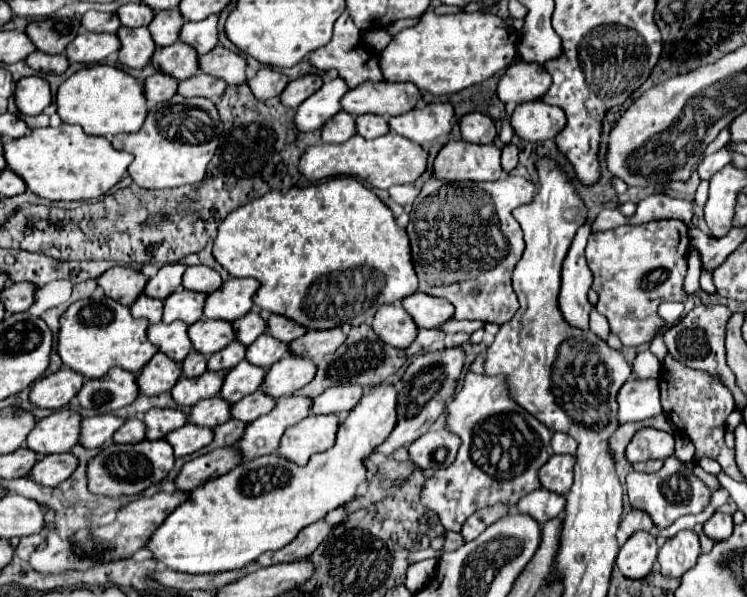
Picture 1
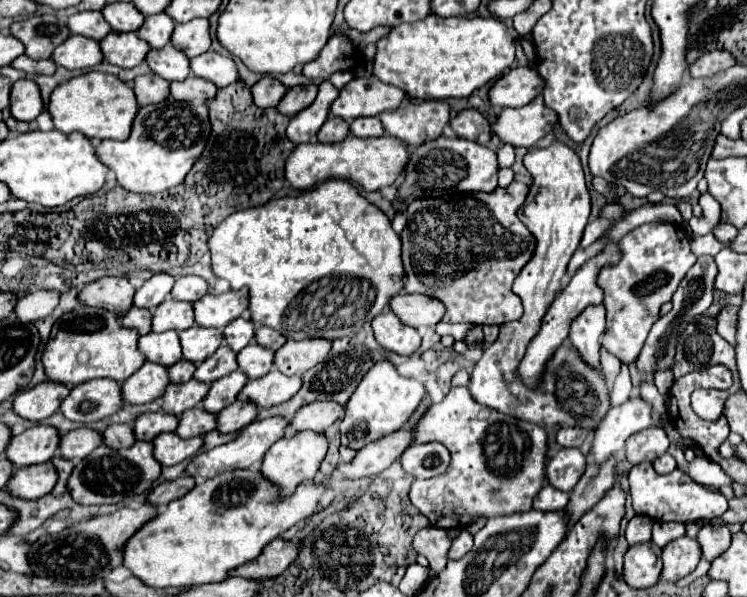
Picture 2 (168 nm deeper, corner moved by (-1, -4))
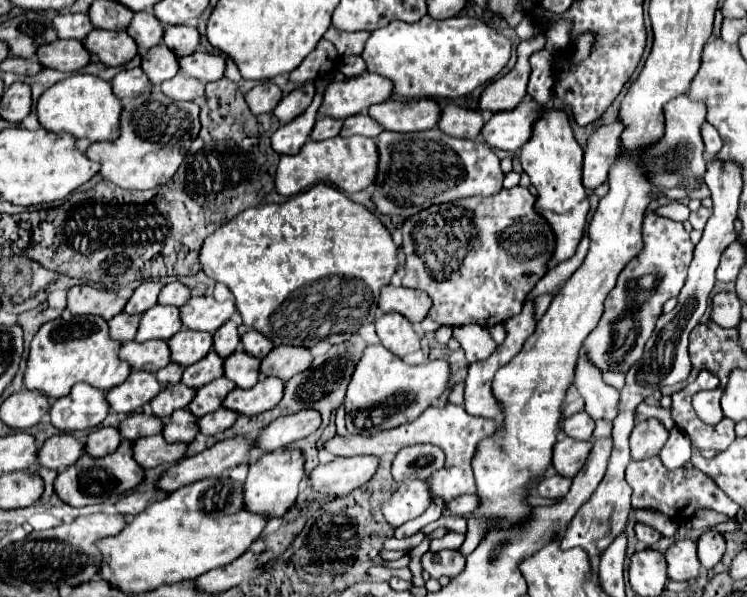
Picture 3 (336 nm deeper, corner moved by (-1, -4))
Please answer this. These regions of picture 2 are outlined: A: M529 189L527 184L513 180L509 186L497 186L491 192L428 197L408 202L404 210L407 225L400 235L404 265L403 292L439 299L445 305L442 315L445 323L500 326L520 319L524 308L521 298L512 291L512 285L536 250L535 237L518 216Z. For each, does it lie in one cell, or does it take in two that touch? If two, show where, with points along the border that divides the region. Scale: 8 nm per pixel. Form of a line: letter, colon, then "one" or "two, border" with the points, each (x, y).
A: one

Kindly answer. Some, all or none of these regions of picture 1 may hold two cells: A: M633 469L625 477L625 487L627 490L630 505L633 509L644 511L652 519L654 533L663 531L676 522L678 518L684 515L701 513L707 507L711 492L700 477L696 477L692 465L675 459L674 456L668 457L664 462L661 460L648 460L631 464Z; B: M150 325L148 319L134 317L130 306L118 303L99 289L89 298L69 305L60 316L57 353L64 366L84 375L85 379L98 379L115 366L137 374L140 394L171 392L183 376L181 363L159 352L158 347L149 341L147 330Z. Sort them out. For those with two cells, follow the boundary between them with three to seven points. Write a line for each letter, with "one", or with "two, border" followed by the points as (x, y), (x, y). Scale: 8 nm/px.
A: two, border (663, 462), (655, 472), (646, 473), (633, 470)
B: two, border (158, 351), (146, 363), (138, 374)

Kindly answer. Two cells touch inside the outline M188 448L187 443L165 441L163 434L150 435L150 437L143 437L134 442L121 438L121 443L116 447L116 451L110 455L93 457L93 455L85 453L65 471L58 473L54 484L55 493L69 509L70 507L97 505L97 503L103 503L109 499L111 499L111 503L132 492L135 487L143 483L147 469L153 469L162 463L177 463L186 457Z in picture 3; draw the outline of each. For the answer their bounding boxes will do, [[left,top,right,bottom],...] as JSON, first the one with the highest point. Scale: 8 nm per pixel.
[[133,434,188,470],[54,438,145,509]]

